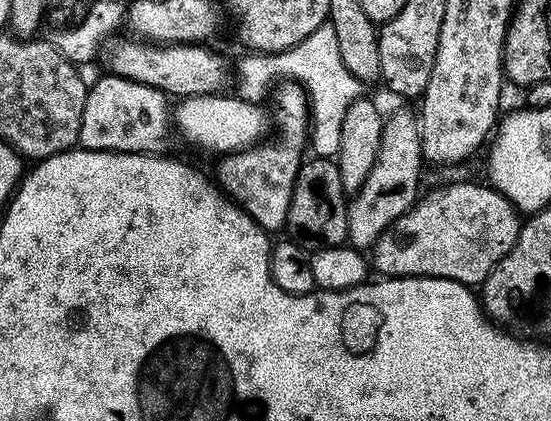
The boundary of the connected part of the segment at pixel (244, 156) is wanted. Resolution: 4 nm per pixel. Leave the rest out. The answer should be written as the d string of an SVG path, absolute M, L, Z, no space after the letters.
M284 81L271 92L270 102L276 106L276 117L274 113L274 133L276 129L276 139L269 138L257 146L249 147L248 150L240 150L235 153L225 154L220 164L216 167L214 179L222 188L225 195L232 202L237 203L241 209L252 218L263 231L275 233L284 231L290 213L290 201L294 197L294 185L300 172L300 165L305 158L306 144L309 142L310 132L310 112L309 99L307 93L299 83Z

